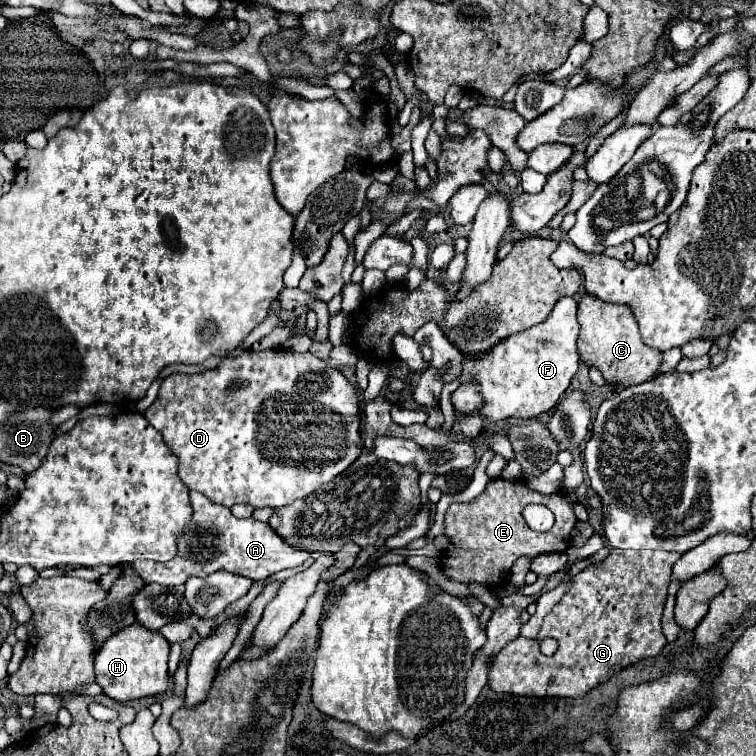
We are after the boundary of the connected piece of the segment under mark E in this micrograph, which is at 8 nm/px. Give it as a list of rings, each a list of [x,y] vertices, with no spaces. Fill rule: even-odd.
[[[491,479],[485,491],[473,499],[471,503],[453,503],[445,515],[445,535],[451,541],[449,555],[443,555],[443,571],[447,577],[457,579],[461,583],[477,581],[487,587],[505,585],[507,573],[511,565],[527,555],[537,557],[545,553],[563,553],[569,547],[571,529],[575,527],[577,517],[573,513],[573,505],[567,497],[557,491],[551,495],[541,495],[531,489],[523,479]],[[527,503],[543,503],[555,515],[555,525],[551,531],[539,533],[533,531],[521,515],[521,509]]]

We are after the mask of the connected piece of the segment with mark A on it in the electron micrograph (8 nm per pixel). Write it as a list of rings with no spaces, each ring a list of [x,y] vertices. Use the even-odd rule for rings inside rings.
[[[191,491],[191,505],[193,505],[193,519],[187,525],[183,537],[179,539],[179,555],[169,563],[155,563],[155,561],[135,561],[133,569],[145,583],[159,583],[159,585],[183,585],[187,577],[207,577],[217,569],[224,569],[230,573],[249,577],[253,581],[267,579],[269,575],[299,567],[309,559],[307,551],[299,551],[289,547],[267,523],[261,523],[253,517],[237,519],[231,511],[223,505],[211,503],[201,493]]]

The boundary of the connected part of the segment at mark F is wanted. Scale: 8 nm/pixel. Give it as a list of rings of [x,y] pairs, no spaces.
[[[561,297],[543,323],[503,339],[483,357],[471,357],[463,369],[461,381],[467,383],[475,377],[481,383],[483,409],[479,413],[493,421],[509,417],[533,419],[555,407],[579,367],[575,347],[577,335],[577,303],[573,297]]]

